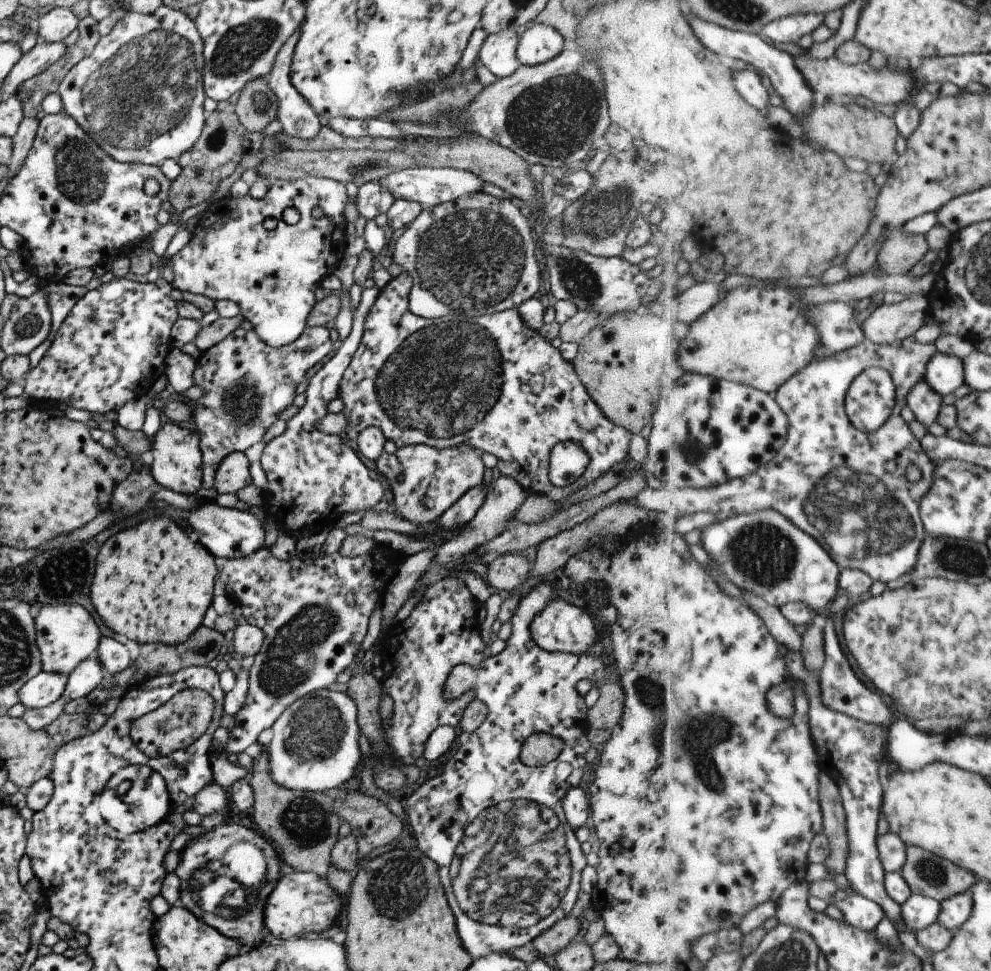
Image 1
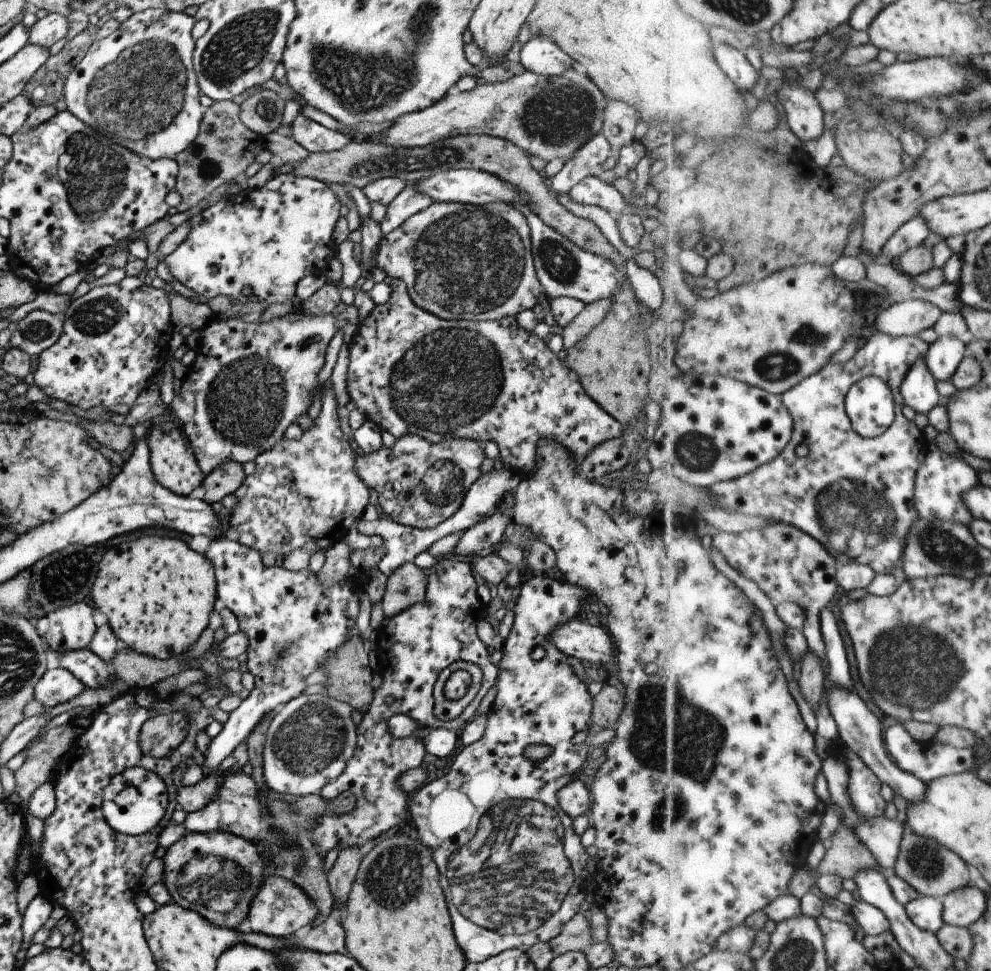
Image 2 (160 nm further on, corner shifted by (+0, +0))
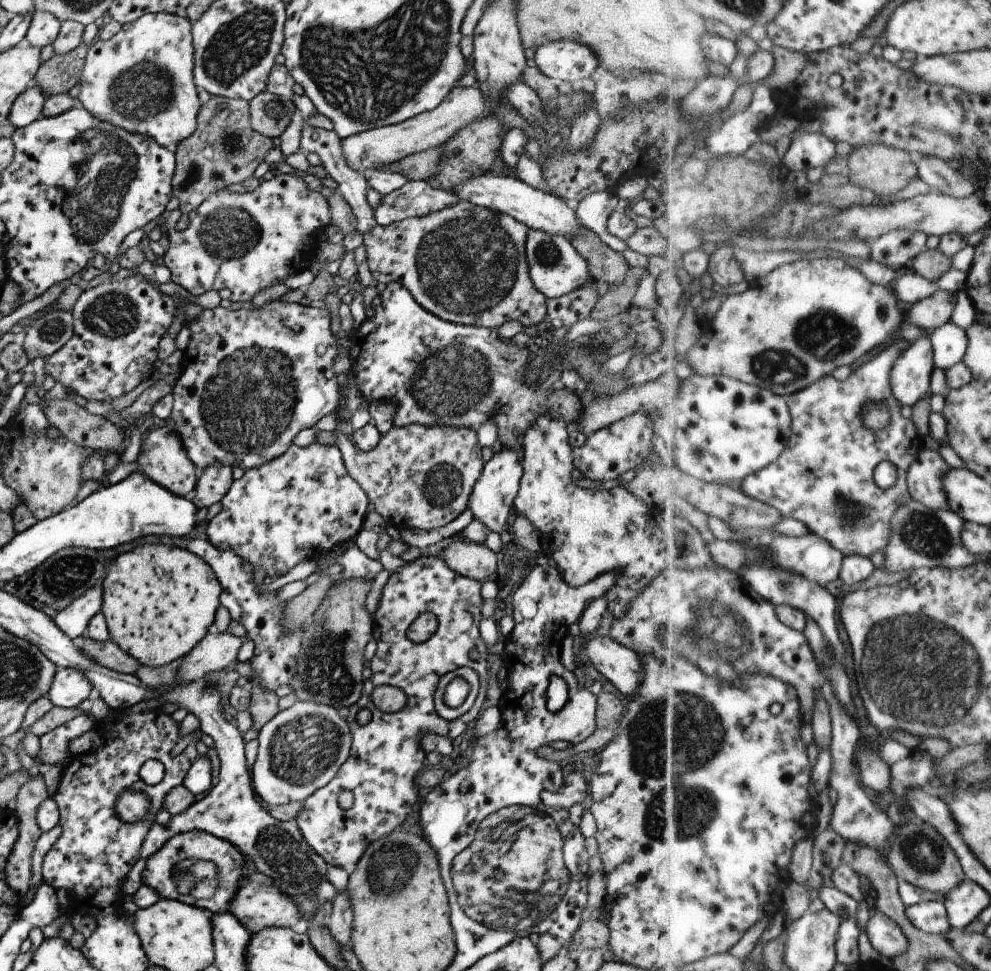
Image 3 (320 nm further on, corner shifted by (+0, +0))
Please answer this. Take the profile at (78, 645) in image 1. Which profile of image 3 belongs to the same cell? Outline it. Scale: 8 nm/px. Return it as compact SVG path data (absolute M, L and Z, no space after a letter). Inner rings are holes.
M101 581L92 586L79 598L60 610L53 618L54 625L67 637L75 638L83 634L89 620L100 612L102 601Z

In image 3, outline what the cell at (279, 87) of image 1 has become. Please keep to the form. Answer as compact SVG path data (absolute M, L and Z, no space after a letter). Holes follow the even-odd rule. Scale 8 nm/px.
M304 122L302 131L300 133L300 150L303 153L313 152L319 156L321 160L321 166L327 171L330 178L337 183L337 189L339 194L345 199L345 202L352 208L353 214L356 218L356 230L363 234L364 232L370 231L373 225L377 225L370 206L367 204L365 199L365 190L368 188L366 183L366 176L358 175L354 170L351 170L345 162L343 153L340 147L341 139L335 134L335 131L326 130L322 128L309 127Z

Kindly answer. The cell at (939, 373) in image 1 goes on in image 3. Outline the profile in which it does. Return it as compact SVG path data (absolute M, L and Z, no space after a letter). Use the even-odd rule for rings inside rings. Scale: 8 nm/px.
M949 321L930 333L938 368L946 371L964 360L969 346L969 335L965 329Z

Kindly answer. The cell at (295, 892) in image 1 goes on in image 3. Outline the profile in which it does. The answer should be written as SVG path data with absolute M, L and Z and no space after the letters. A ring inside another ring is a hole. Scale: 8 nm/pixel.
M253 872L243 876L236 893L229 901L228 910L245 928L248 933L259 932L265 927L289 927L296 929L300 914L297 912L291 899L282 893L277 885L274 885L261 873Z

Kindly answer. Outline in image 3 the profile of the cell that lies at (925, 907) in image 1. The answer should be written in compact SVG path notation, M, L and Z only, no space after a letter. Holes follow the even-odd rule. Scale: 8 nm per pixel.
M941 900L906 907L906 915L913 924L926 933L947 935L952 929L947 907Z

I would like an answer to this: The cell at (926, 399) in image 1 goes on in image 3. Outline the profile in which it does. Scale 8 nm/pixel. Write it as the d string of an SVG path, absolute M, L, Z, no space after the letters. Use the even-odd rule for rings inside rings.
M931 333L908 344L892 366L890 383L895 398L902 406L914 407L927 395L931 395L934 350Z

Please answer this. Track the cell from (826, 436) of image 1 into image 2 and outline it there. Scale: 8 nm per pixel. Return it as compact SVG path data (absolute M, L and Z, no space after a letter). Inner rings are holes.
M877 332L861 343L849 362L829 362L821 372L809 376L801 384L785 392L783 400L792 414L797 430L797 434L793 432L793 444L789 444L789 448L785 448L785 452L777 456L773 464L765 464L765 468L757 468L757 472L751 472L749 476L709 486L707 492L715 500L717 509L763 516L792 525L819 540L823 546L827 545L839 567L850 562L859 562L871 566L876 575L889 574L895 562L904 559L909 532L920 517L915 501L916 477L931 452L930 442L925 438L925 434L914 421L903 414L903 406L906 406L906 403L901 386L909 370L919 360L925 360L929 350L930 345L916 335L893 337ZM865 376L883 378L893 390L896 403L895 422L885 434L876 438L866 438L858 434L853 429L852 420L845 408L845 398L849 390ZM797 444L807 446L808 455L805 458L795 456Z

